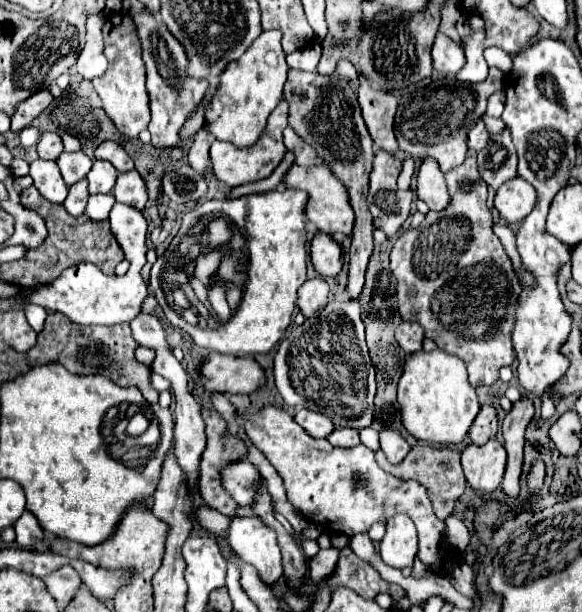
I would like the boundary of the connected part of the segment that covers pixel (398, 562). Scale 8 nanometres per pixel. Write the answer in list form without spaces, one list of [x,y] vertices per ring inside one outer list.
[[[396,514],[388,520],[386,534],[380,540],[380,556],[384,564],[394,568],[412,566],[418,552],[416,526],[406,514]]]

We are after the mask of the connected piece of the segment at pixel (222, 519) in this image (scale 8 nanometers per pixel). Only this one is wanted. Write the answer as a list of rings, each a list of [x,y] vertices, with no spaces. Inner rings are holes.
[[[202,506],[202,508],[196,512],[196,518],[198,518],[200,524],[202,524],[204,528],[208,528],[212,534],[222,534],[222,532],[228,528],[228,524],[230,524],[230,518],[228,518],[228,516],[220,514],[220,512],[216,512],[216,510],[208,508],[208,506]]]

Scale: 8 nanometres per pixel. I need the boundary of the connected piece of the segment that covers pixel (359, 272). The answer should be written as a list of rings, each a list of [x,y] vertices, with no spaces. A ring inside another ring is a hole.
[[[288,70],[288,80],[284,86],[284,98],[288,102],[288,126],[324,160],[324,166],[346,186],[350,196],[350,206],[356,214],[352,230],[352,248],[350,248],[350,270],[346,292],[350,298],[358,298],[364,286],[364,274],[368,258],[374,250],[372,244],[372,214],[366,206],[368,194],[368,176],[374,160],[374,144],[364,124],[356,92],[348,84],[348,78],[342,76],[322,76],[320,72],[302,72]]]

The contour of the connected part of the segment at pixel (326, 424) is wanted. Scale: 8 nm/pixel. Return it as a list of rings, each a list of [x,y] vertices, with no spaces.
[[[306,408],[298,410],[294,420],[312,436],[312,438],[328,438],[328,434],[334,430],[334,424],[328,416],[320,412],[310,412]]]

